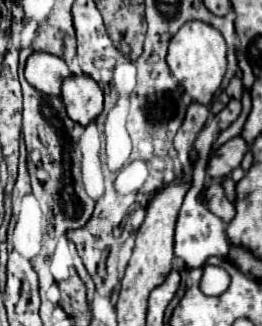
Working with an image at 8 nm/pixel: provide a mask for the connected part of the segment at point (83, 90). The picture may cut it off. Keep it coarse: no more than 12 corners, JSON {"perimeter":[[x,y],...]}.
{"perimeter":[[86,75],[62,83],[68,117],[82,127],[104,109],[102,89]]}

